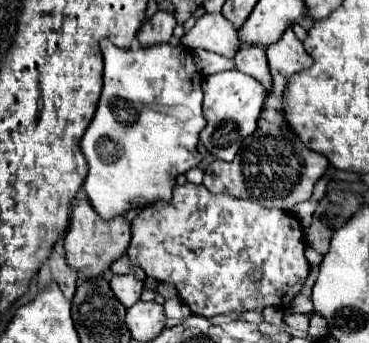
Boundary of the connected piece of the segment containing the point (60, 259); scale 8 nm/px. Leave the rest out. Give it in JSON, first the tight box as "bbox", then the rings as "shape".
{"bbox":[39,249,79,299],"shape":[[[51,249],[47,261],[39,269],[39,287],[49,285],[49,281],[57,281],[63,295],[71,299],[77,287],[77,275],[79,275],[77,269],[73,271],[73,267],[67,263],[65,257],[59,255],[55,249]]]}

